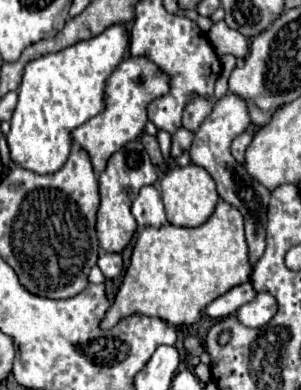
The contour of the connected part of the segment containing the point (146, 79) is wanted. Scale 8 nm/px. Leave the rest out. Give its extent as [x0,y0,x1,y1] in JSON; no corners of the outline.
[72,58,168,174]

